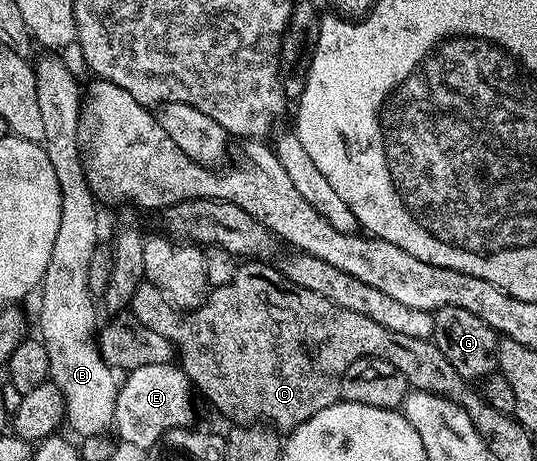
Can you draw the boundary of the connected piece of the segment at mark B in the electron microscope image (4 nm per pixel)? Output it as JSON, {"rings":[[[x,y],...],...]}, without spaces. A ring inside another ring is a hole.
{"rings":[[[47,56],[34,63],[35,83],[37,84],[37,105],[41,112],[41,120],[45,124],[45,136],[42,148],[49,156],[49,164],[53,164],[53,173],[57,176],[57,184],[61,188],[61,228],[57,228],[57,240],[53,240],[53,256],[49,256],[49,268],[45,268],[45,276],[41,283],[43,295],[39,298],[39,331],[38,337],[45,344],[45,352],[49,352],[49,378],[61,392],[63,403],[67,409],[66,425],[72,426],[79,436],[102,435],[106,426],[115,418],[115,400],[119,395],[120,383],[116,371],[107,365],[101,356],[97,341],[97,325],[95,326],[95,302],[89,288],[89,260],[93,260],[93,252],[100,245],[99,210],[97,199],[87,184],[87,168],[81,157],[81,86],[75,74],[62,62],[59,56]]]}

